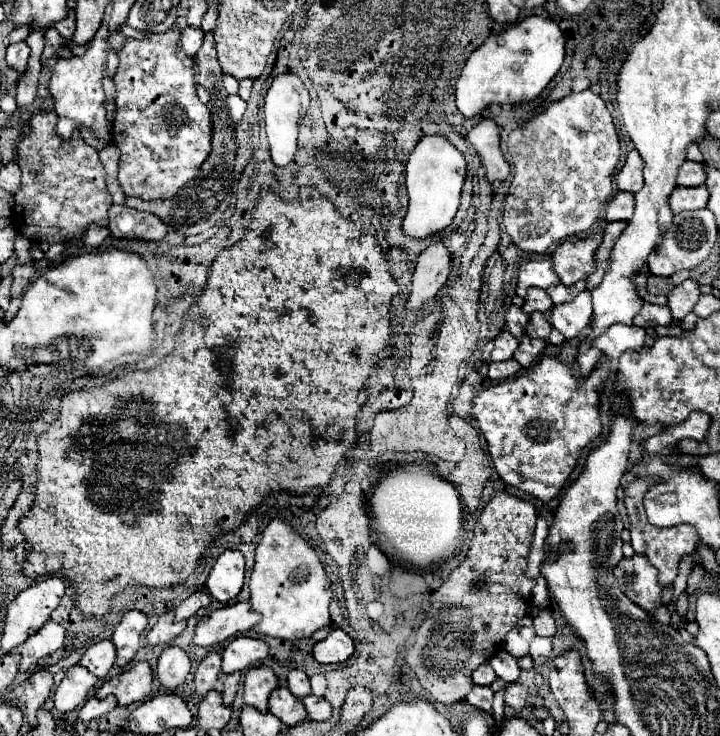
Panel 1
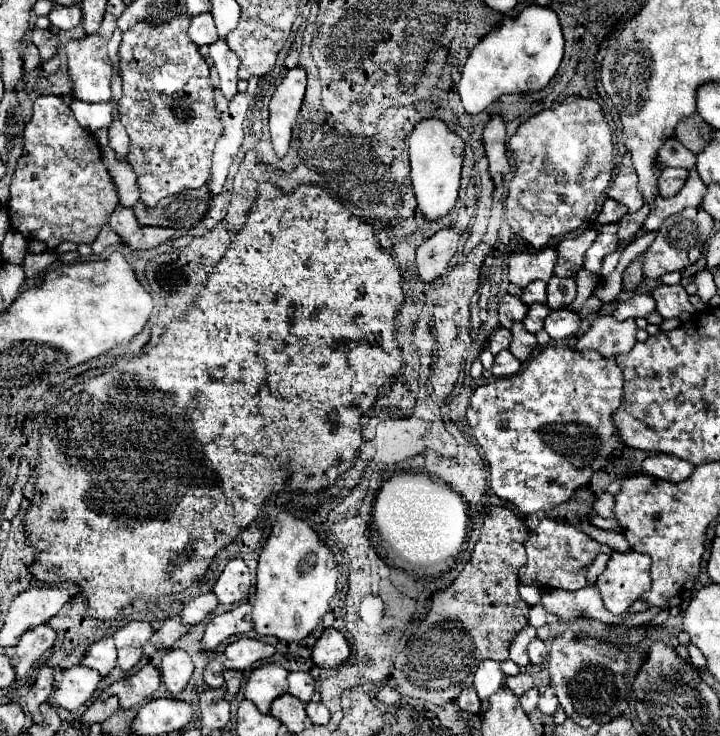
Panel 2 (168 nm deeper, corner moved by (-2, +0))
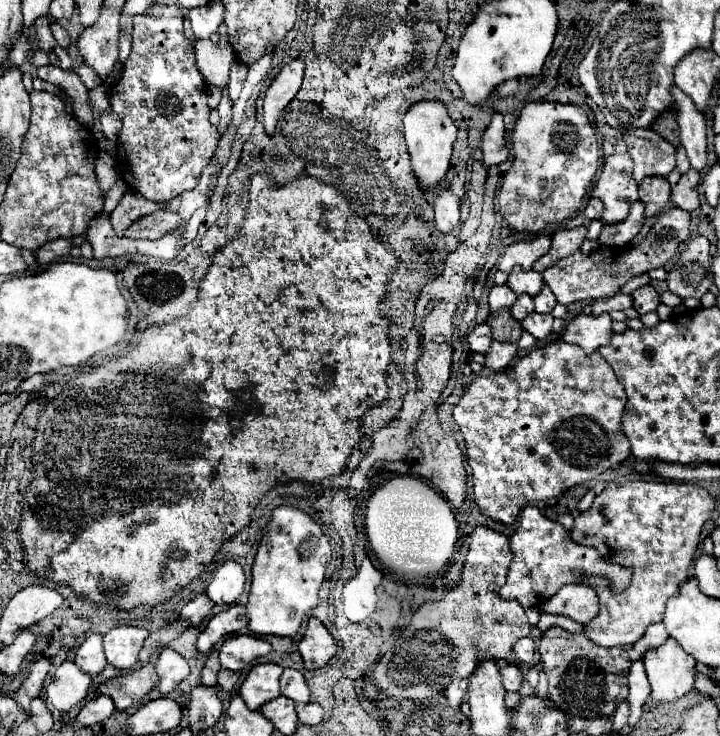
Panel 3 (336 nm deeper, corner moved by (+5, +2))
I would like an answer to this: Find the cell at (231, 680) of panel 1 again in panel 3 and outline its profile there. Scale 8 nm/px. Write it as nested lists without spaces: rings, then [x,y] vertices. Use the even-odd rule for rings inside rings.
[[[220,670],[218,672],[218,688],[226,694],[230,694],[238,682],[240,674],[238,672],[232,672],[232,670]]]

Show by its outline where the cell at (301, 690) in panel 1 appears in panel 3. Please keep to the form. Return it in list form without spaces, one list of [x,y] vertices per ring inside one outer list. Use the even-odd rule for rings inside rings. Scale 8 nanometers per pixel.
[[[290,668],[290,670],[284,670],[282,678],[280,678],[280,686],[282,686],[282,696],[294,700],[294,702],[310,702],[310,690],[306,686],[306,680],[304,676]]]

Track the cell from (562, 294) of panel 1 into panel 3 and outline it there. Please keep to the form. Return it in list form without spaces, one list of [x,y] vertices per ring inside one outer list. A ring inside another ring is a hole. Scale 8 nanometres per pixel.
[[[544,286],[540,294],[534,298],[534,306],[536,306],[536,312],[552,312],[552,308],[556,306],[556,296],[548,286]]]

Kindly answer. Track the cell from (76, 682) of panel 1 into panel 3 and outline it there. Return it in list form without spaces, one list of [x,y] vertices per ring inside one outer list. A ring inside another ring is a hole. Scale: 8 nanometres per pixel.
[[[64,662],[54,672],[46,696],[48,702],[58,710],[70,710],[80,704],[90,688],[90,676],[84,674],[74,662]]]

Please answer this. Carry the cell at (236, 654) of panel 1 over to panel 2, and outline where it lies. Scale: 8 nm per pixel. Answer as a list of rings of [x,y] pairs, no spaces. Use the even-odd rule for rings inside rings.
[[[239,638],[237,642],[225,648],[225,656],[227,656],[225,668],[251,670],[259,660],[271,658],[273,654],[275,654],[275,648],[271,644],[265,644],[253,638]]]

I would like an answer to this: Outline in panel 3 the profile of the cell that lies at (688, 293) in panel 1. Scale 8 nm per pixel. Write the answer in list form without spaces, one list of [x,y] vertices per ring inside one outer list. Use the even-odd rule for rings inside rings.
[[[648,284],[648,286],[642,286],[642,288],[638,288],[638,290],[634,290],[632,294],[632,300],[634,300],[634,310],[642,316],[642,314],[646,314],[646,312],[652,312],[652,310],[656,310],[656,306],[660,304],[660,300],[658,300],[658,292]]]

